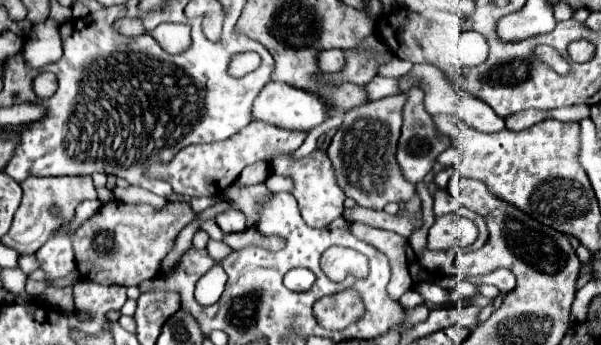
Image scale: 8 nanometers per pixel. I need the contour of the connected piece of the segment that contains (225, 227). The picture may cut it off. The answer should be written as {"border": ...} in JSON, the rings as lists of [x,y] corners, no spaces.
{"border":[[[230,208],[230,210],[222,212],[222,214],[218,214],[216,224],[220,226],[220,230],[224,234],[228,234],[228,232],[244,232],[248,228],[246,226],[246,216],[236,208]]]}

